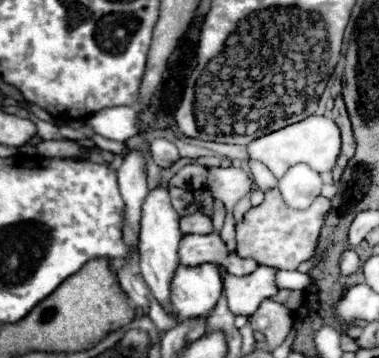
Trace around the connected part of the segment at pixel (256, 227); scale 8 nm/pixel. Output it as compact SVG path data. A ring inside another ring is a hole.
M270 188L264 194L264 202L250 208L246 216L236 224L238 254L242 258L254 258L258 264L276 266L280 270L296 270L304 260L316 254L320 230L330 212L332 204L328 198L318 196L306 210L294 210L286 206L278 188Z

